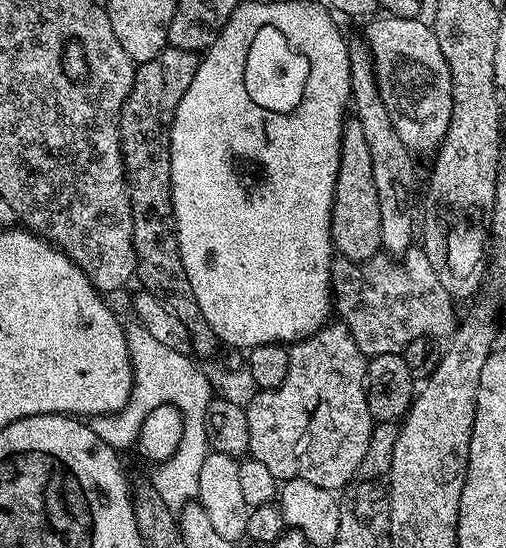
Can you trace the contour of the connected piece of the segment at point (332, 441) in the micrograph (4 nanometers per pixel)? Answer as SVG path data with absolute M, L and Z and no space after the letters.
M328 322L314 332L311 336L306 336L303 340L296 340L289 348L289 374L285 374L285 382L281 386L256 391L251 404L246 405L247 421L249 422L249 452L257 462L265 462L265 467L269 469L269 474L273 474L276 481L285 480L304 480L313 482L313 486L330 488L332 490L342 490L346 488L347 483L353 478L357 466L361 466L361 458L365 458L365 450L369 450L369 438L373 421L369 414L369 402L367 401L367 362L368 357L353 342L353 334L342 322Z

